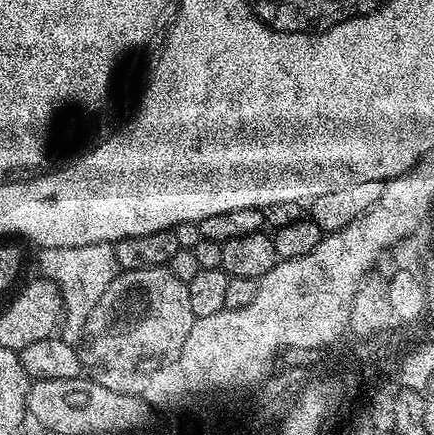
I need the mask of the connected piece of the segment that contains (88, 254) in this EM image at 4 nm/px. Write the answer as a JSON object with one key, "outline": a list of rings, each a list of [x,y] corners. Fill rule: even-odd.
{"outline":[[[104,240],[81,247],[44,248],[42,252],[39,257],[39,269],[43,273],[40,274],[59,288],[63,300],[63,335],[67,340],[78,340],[82,336],[84,323],[89,319],[89,311],[97,307],[97,299],[105,295],[109,283],[113,283],[113,279],[121,272],[115,246]]]}

